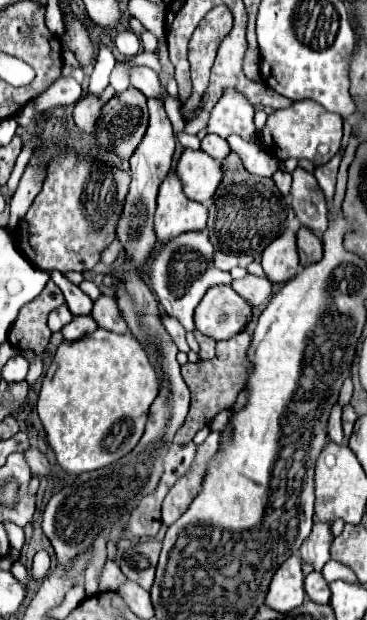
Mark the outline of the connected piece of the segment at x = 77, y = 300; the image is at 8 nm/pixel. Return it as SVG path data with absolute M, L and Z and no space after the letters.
M57 270L51 273L50 278L61 288L61 292L65 294L67 306L69 306L69 310L71 310L73 316L89 316L91 314L93 302L91 302L91 298L87 294L83 294L75 284L71 284L69 280L65 280L63 274Z

